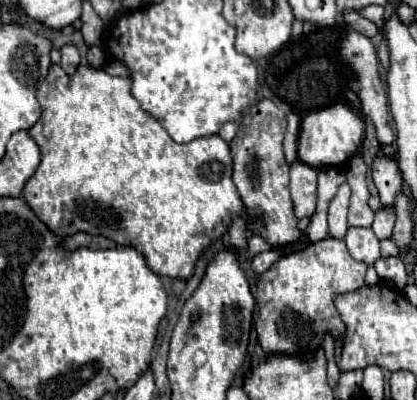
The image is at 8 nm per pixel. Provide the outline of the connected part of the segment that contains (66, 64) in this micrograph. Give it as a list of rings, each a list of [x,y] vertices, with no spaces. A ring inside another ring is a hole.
[[[64,46],[64,48],[60,50],[60,54],[62,54],[60,66],[64,68],[64,72],[66,72],[66,74],[74,74],[76,68],[78,68],[78,64],[80,64],[80,54],[78,54],[78,50],[76,50],[74,46]]]

